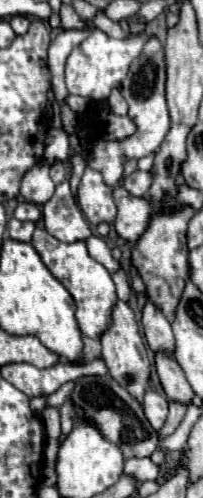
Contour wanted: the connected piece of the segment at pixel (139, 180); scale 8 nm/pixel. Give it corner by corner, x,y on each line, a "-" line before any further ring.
135,170
131,176
125,178
123,186
125,186
125,190
127,190
129,194
133,194
133,196
145,196
147,190
149,190
149,186
151,186
151,180
153,180
153,176
151,176
149,172

